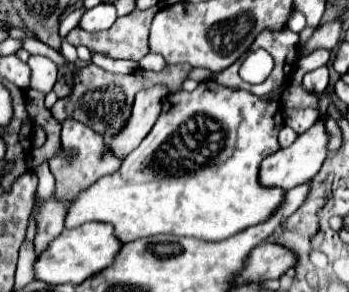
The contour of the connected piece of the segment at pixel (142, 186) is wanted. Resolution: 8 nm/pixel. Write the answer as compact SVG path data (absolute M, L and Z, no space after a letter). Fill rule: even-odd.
M213 80L201 82L193 92L183 88L171 92L165 98L161 116L153 130L123 160L121 168L79 192L75 202L69 206L65 228L77 228L85 222L107 222L115 228L115 236L121 242L155 234L225 240L249 226L265 222L285 196L285 192L279 188L261 188L257 180L261 160L279 150L277 134L281 126L283 112L279 96L259 98L247 90L233 90Z

